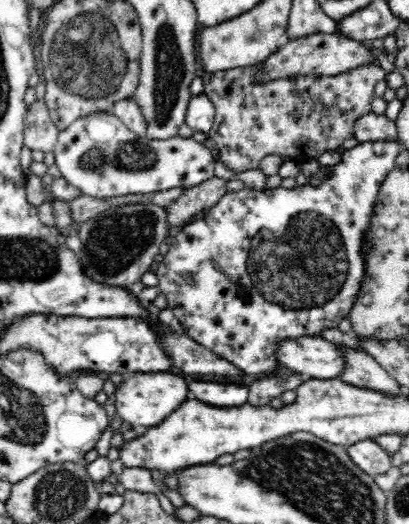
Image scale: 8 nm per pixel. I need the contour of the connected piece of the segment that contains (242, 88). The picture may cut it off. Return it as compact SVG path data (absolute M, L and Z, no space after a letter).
M367 62L343 73L317 78L315 75L291 75L285 79L254 83L256 66L216 71L206 75L203 95L214 105L214 125L208 132L216 143L215 158L232 173L259 168L266 155L279 154L303 161L318 158L324 151L338 150L353 135L353 125L361 115L373 111L373 87L385 78L386 72L378 62Z

